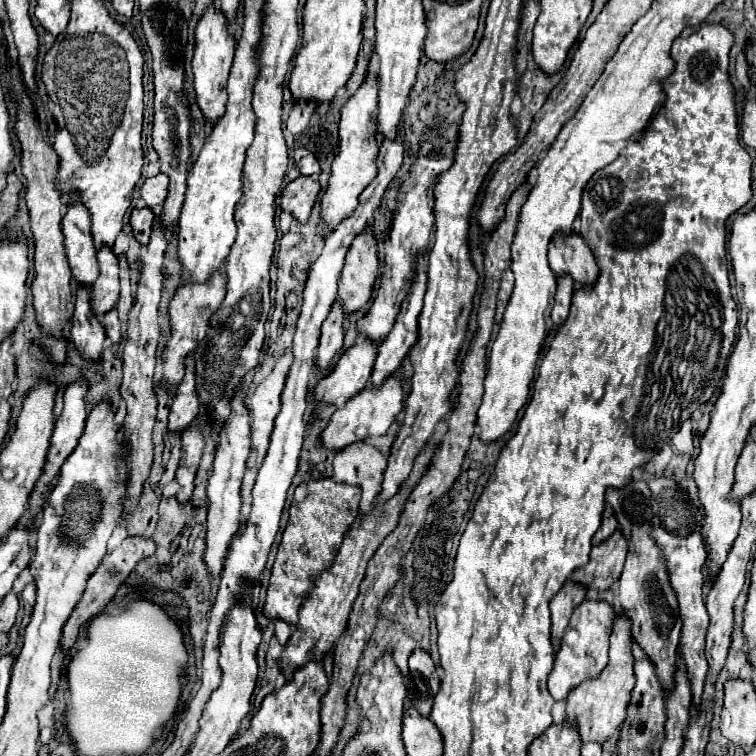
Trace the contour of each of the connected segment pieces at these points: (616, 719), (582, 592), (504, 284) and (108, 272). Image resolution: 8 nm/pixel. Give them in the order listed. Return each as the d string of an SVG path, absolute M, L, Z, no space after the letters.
M620 614L614 622L614 630L610 634L610 662L602 670L600 678L596 680L586 680L580 686L572 690L566 698L566 720L568 724L574 724L582 744L588 742L606 742L624 722L626 718L626 706L630 702L632 688L636 684L634 680L634 658L630 654L632 646L632 634L630 634L630 622L626 614Z
M566 582L562 590L552 598L550 602L550 612L552 612L552 644L554 650L558 652L560 640L564 636L564 630L570 622L570 616L574 608L586 598L586 588L574 582Z
M508 268L508 270L502 274L502 282L500 282L500 290L498 290L496 322L502 322L502 314L504 314L504 308L506 308L506 304L508 304L510 294L512 294L512 286L514 286L514 274L512 274L512 270Z
M102 246L98 252L100 276L90 286L90 304L96 314L106 314L118 302L118 256L110 246Z

